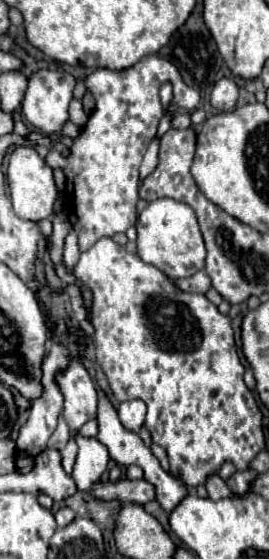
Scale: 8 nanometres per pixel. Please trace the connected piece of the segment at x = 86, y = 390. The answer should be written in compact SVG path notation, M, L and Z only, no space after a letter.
M72 356L66 374L56 376L60 390L64 394L64 418L70 426L70 432L78 432L80 426L92 418L96 418L96 384L92 380L90 370L78 356Z

